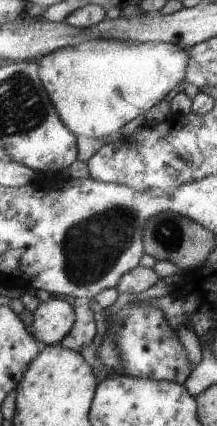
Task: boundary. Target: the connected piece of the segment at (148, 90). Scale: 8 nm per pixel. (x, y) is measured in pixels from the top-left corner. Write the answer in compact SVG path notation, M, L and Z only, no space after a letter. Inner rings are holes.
M87 40L78 46L67 46L39 59L40 76L50 93L61 119L74 134L97 138L113 135L130 121L147 113L163 101L188 74L190 51L169 42L128 42Z

